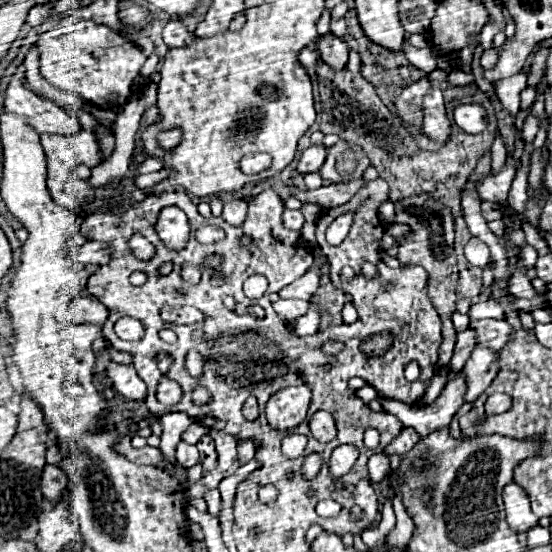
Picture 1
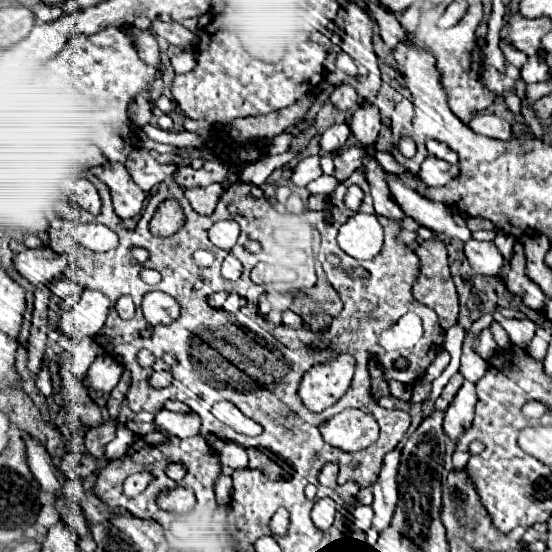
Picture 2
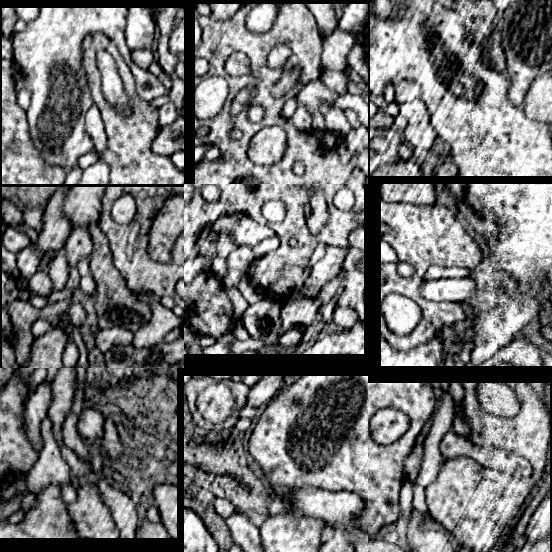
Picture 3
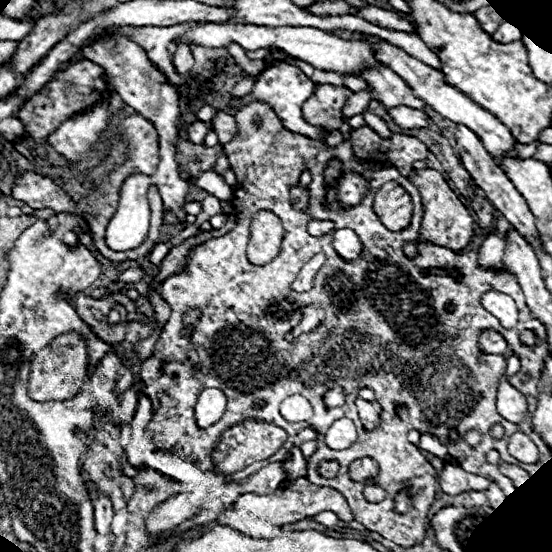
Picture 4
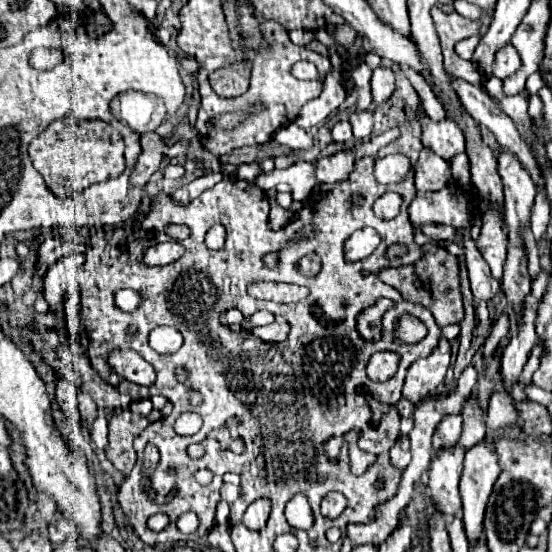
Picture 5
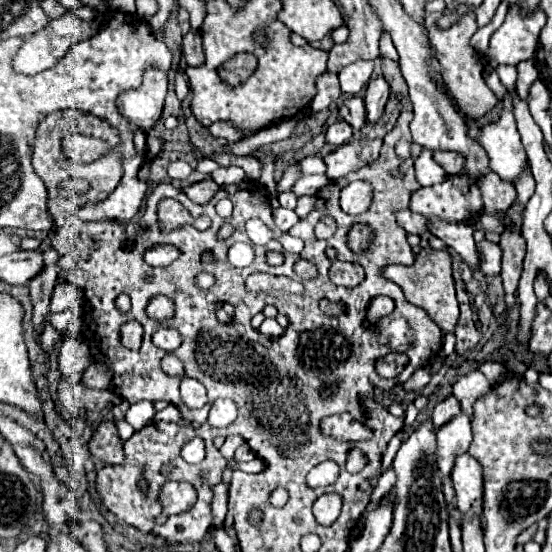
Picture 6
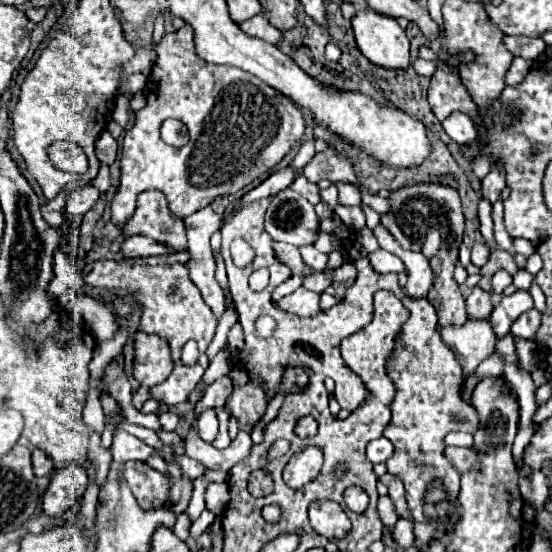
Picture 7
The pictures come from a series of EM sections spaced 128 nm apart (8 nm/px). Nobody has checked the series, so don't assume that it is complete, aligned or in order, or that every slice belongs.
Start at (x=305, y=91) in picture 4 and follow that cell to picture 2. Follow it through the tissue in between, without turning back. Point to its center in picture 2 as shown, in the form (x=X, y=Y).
(x=434, y=172)

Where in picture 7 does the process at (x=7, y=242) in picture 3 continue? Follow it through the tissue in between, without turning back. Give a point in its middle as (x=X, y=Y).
(x=527, y=326)

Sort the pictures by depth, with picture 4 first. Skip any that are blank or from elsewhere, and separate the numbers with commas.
4, 5, 6, 2, 1, 3, 7

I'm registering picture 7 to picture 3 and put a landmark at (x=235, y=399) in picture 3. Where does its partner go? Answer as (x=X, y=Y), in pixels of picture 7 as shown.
(x=323, y=163)

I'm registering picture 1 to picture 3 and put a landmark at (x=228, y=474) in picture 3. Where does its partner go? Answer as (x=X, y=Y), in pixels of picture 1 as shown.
(x=335, y=88)

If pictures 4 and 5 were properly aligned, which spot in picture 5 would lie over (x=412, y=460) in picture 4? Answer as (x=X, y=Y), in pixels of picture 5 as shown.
(x=211, y=496)

